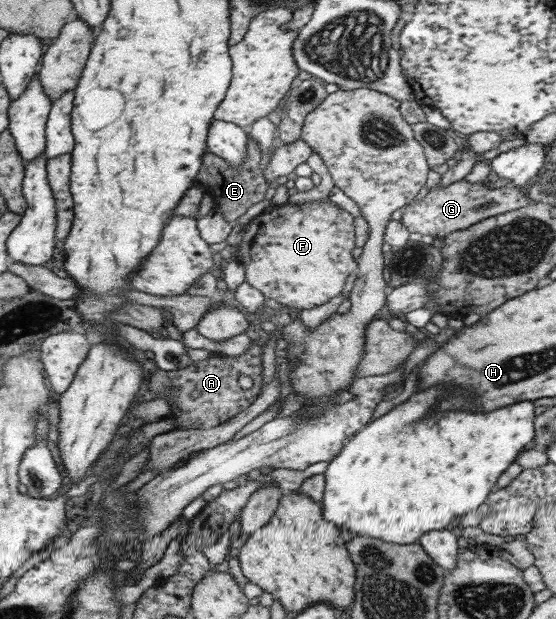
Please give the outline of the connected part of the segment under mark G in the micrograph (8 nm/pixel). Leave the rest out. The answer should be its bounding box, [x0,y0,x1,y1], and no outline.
[399,179,533,239]

